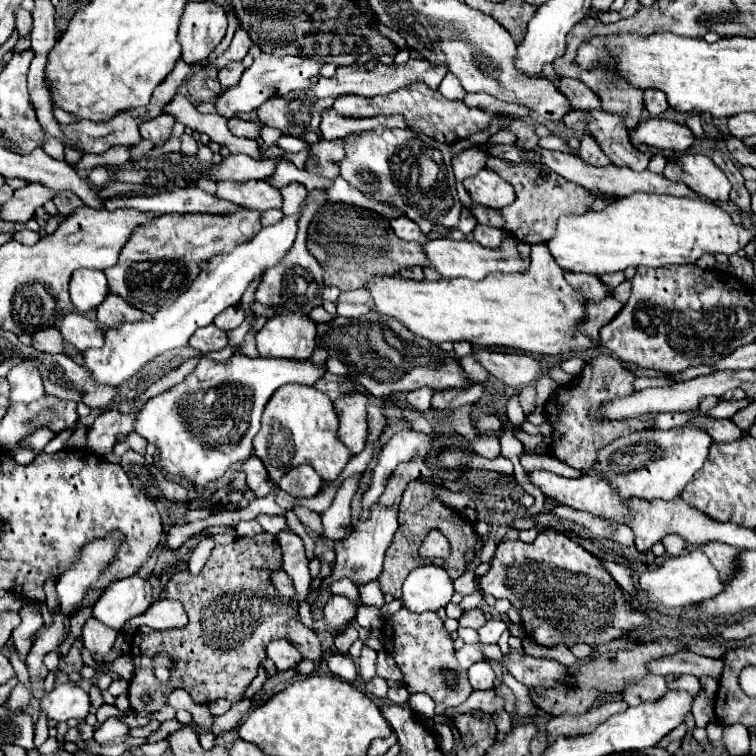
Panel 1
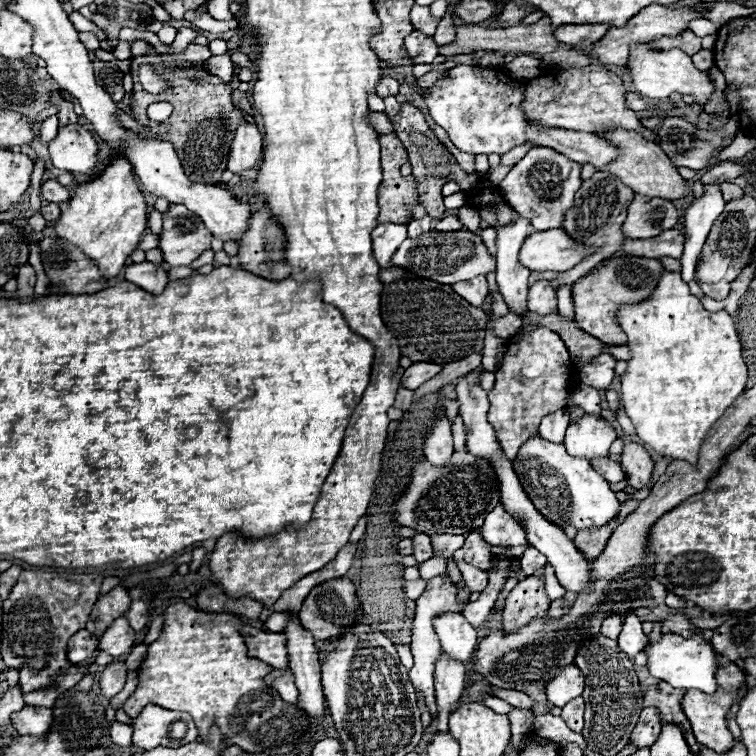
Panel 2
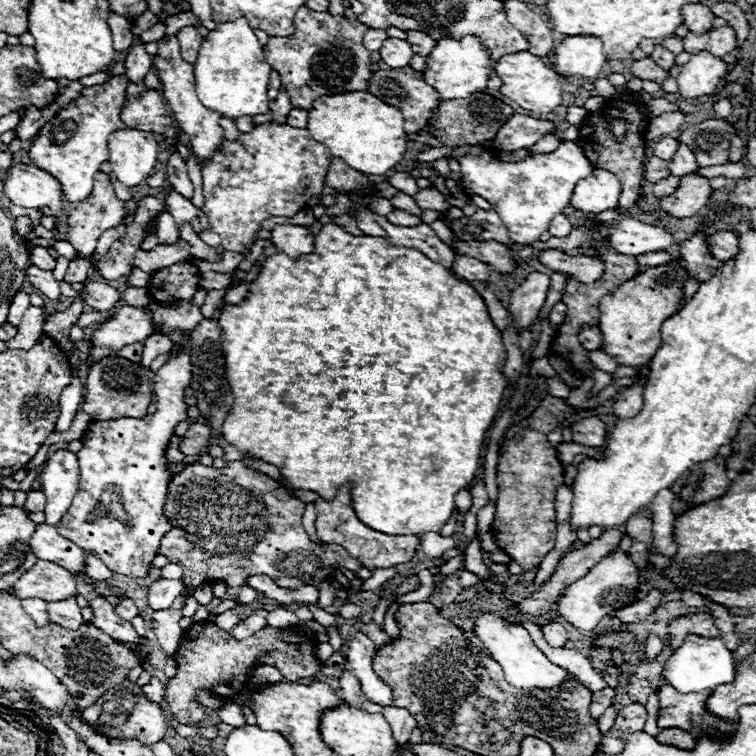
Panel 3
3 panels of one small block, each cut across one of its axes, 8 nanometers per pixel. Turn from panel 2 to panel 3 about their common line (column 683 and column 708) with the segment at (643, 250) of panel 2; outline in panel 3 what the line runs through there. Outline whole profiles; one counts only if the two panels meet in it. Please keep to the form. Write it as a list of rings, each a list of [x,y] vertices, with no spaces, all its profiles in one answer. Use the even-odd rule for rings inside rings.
[[[728,230],[708,234],[706,242],[708,242],[710,254],[718,260],[730,260],[738,252],[738,238]]]

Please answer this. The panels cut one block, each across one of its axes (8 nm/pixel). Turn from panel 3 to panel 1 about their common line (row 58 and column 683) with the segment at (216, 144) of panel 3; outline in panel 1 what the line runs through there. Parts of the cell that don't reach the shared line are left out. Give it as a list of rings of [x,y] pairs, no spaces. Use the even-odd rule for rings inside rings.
[[[678,154],[676,160],[668,160],[664,176],[672,182],[684,182],[690,190],[704,198],[728,202],[732,184],[724,172],[704,154]]]

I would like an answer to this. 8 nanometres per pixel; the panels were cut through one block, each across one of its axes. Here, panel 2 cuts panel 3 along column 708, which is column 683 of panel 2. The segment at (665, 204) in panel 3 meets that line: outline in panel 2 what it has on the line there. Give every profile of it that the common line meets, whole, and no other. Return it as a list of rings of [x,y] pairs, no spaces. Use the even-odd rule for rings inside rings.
[[[616,130],[616,132],[604,132],[604,134],[600,134],[604,140],[608,140],[612,146],[616,146],[618,148],[618,156],[616,156],[616,160],[612,160],[612,164],[606,164],[604,168],[600,168],[600,170],[604,170],[604,172],[612,172],[612,174],[616,174],[626,186],[630,186],[636,194],[642,194],[642,196],[656,196],[656,198],[666,198],[666,200],[672,200],[672,202],[676,202],[676,200],[680,200],[680,198],[686,198],[688,196],[688,188],[690,186],[686,186],[684,184],[684,180],[680,178],[680,174],[678,174],[678,170],[672,166],[672,162],[670,162],[670,158],[660,150],[660,146],[658,144],[654,144],[654,142],[650,142],[650,140],[644,140],[644,136],[640,136],[638,132],[624,132],[624,130]]]

